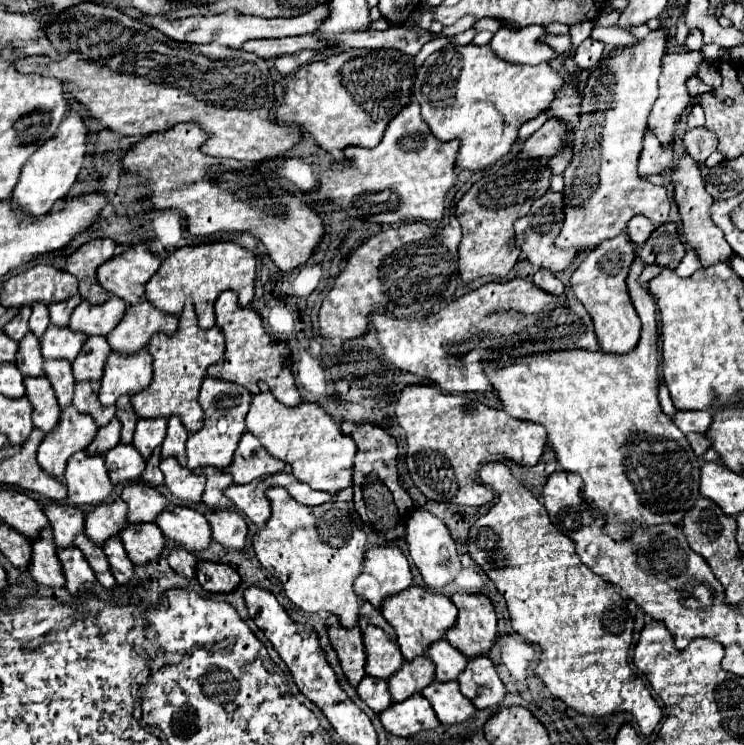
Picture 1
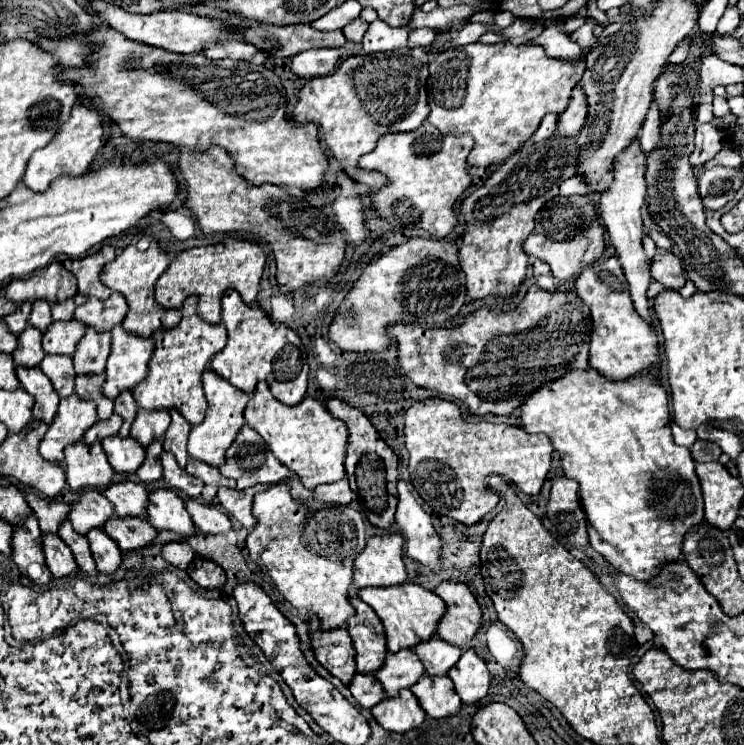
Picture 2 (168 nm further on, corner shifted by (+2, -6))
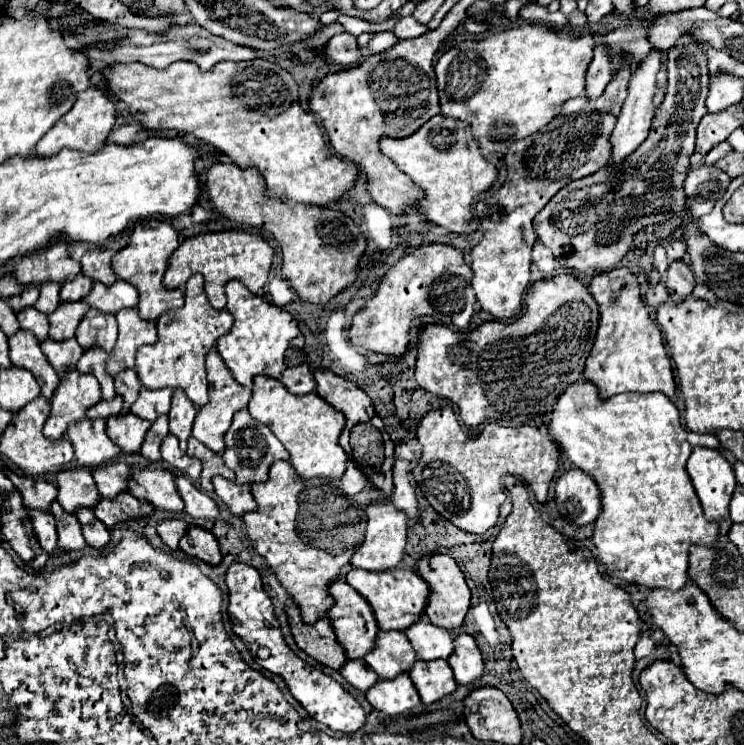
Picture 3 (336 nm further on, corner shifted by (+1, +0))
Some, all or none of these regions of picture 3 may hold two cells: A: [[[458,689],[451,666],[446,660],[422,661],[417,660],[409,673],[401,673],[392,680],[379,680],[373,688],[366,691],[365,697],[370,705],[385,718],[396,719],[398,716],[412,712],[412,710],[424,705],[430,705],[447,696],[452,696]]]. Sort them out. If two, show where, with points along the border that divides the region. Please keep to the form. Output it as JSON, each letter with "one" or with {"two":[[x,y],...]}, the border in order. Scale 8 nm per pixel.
{"A":{"two":[[408,673],[408,677],[412,681],[422,703]]}}

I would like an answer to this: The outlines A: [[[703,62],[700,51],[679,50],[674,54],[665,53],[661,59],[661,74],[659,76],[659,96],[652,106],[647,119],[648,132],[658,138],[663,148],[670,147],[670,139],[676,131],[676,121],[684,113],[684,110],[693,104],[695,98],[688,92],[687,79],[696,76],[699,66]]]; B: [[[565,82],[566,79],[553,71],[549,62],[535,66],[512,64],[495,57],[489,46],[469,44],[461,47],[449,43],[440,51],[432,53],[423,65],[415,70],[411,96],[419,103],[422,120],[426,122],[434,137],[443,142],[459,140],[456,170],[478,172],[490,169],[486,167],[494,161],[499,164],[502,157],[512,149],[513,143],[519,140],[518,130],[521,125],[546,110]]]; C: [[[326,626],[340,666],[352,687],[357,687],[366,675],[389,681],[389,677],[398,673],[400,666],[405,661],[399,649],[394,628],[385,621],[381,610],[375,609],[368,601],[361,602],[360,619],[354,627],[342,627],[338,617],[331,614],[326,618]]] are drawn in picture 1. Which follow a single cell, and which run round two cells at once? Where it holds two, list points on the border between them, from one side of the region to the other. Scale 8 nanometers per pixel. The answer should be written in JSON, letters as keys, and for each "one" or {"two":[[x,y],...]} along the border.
{"A":"one","B":"one","C":{"two":[[357,624],[363,637],[365,652],[364,672],[366,674]]}}

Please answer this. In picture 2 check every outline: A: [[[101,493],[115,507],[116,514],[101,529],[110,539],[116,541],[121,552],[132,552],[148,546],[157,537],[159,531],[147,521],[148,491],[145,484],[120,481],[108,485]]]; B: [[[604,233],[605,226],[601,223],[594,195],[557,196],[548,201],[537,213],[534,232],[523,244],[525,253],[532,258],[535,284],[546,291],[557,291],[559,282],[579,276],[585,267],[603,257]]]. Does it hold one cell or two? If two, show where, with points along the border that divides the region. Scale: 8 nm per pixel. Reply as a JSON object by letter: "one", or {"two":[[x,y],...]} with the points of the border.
{"A":{"two":[[116,515],[131,516],[146,518]]},"B":{"two":[[532,258],[536,257],[543,260],[558,282]]}}

